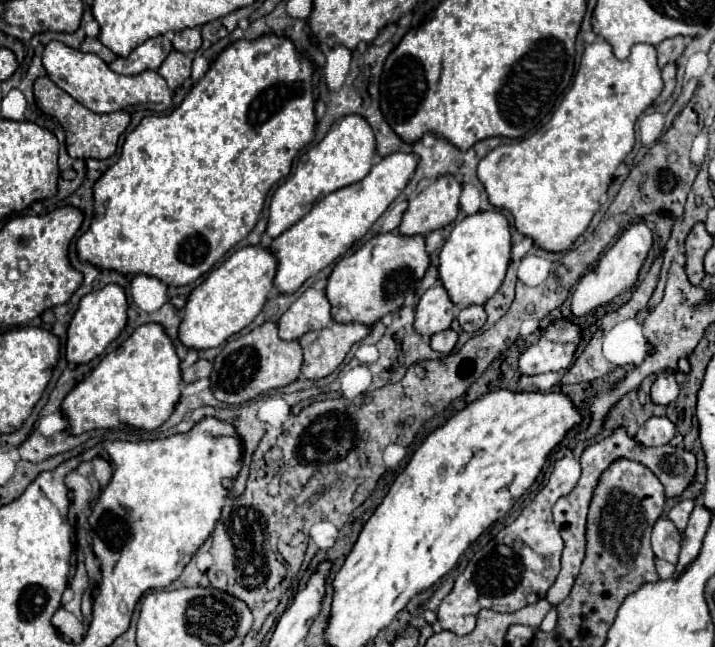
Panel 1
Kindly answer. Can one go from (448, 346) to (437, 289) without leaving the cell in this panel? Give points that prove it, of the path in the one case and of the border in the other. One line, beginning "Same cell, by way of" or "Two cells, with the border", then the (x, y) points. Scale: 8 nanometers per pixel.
Two cells, with the border (428, 340), (432, 336), (434, 336), (434, 334), (438, 334), (438, 332), (444, 332), (444, 330), (448, 330), (448, 328), (451, 328)

